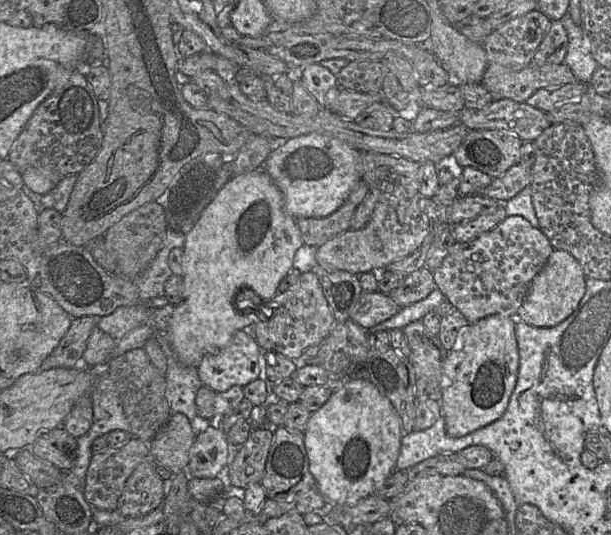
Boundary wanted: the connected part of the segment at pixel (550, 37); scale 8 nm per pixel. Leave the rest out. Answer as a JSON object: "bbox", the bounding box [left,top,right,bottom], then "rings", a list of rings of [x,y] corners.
{"bbox":[531,20,568,64],"rings":[[[560,20],[551,21],[550,27],[541,41],[531,64],[561,64],[567,53],[568,36]]]}

